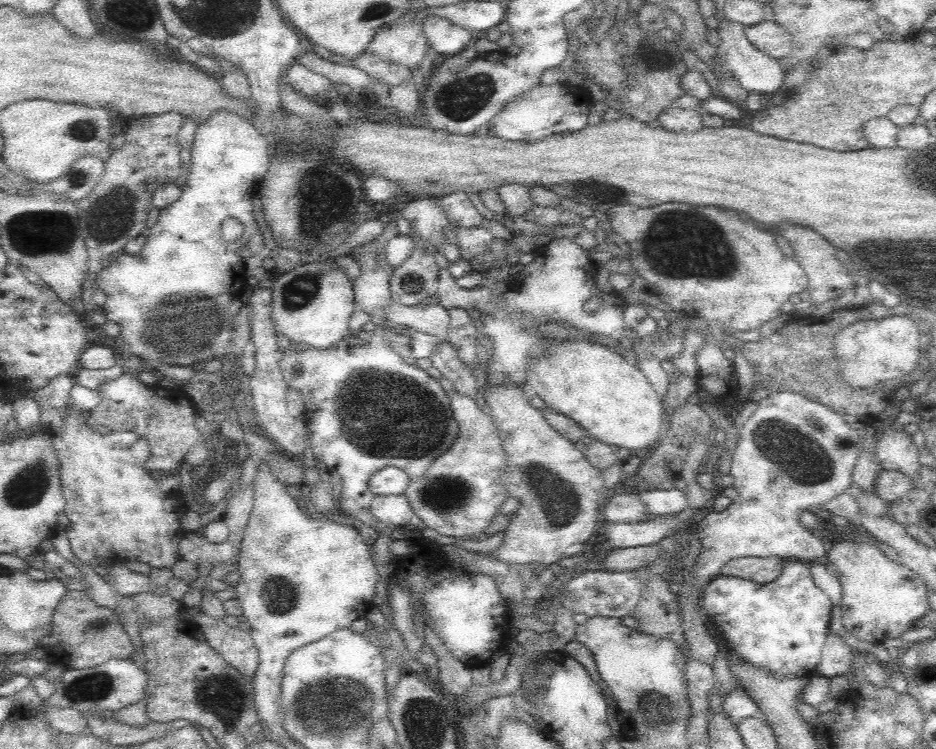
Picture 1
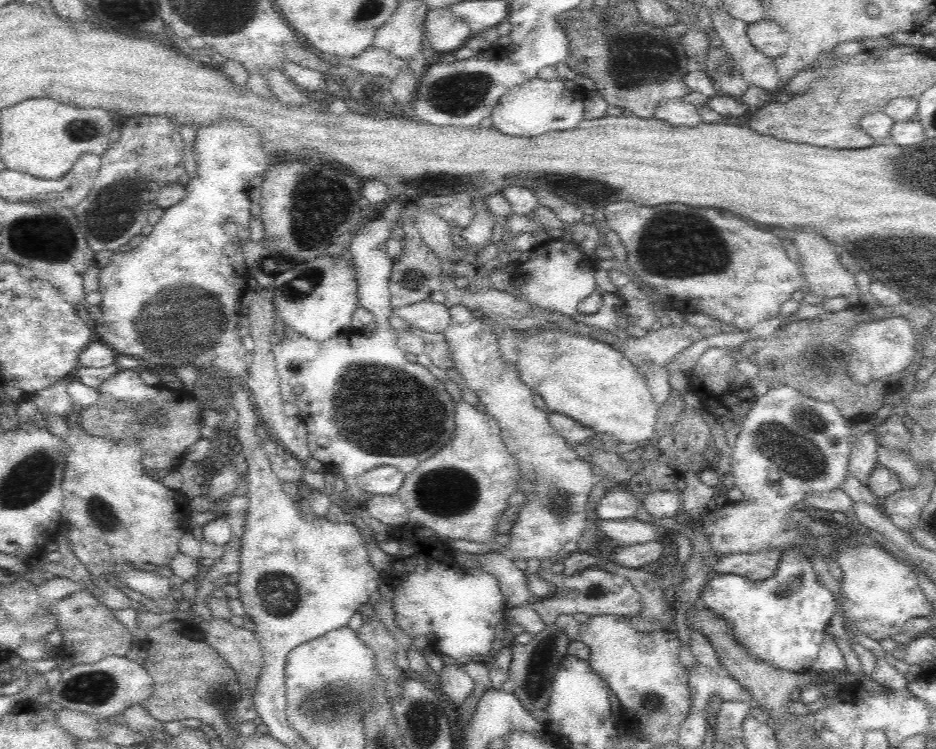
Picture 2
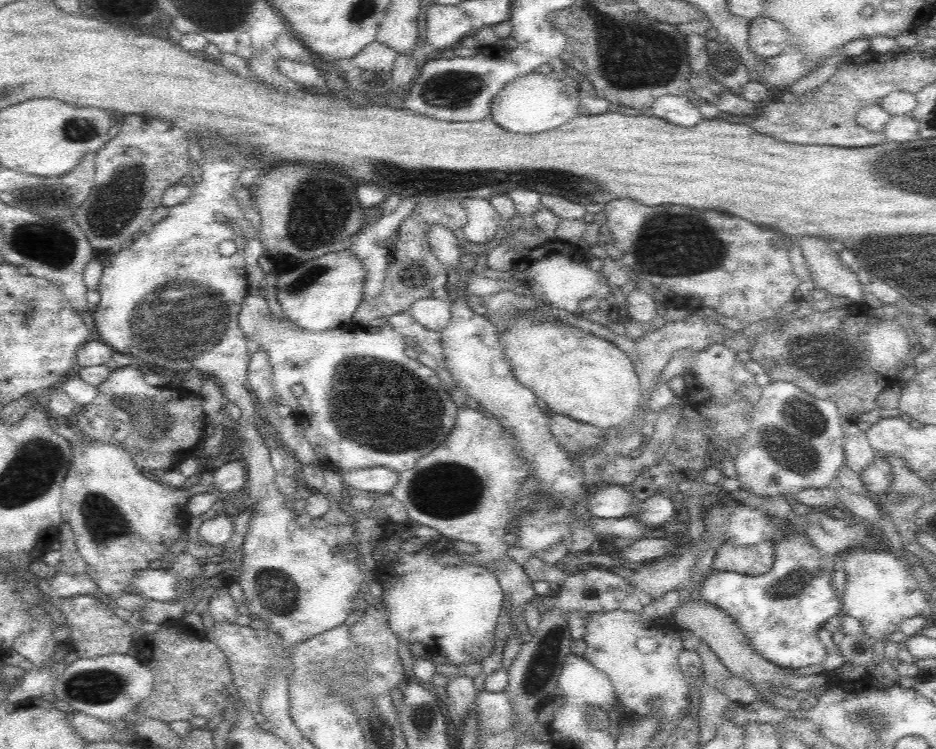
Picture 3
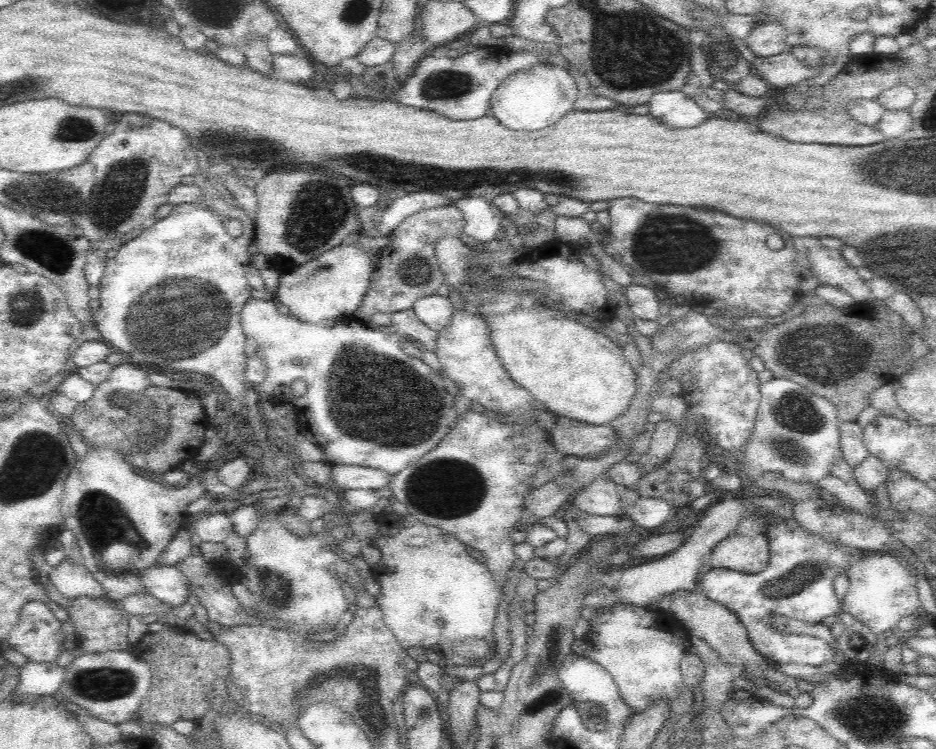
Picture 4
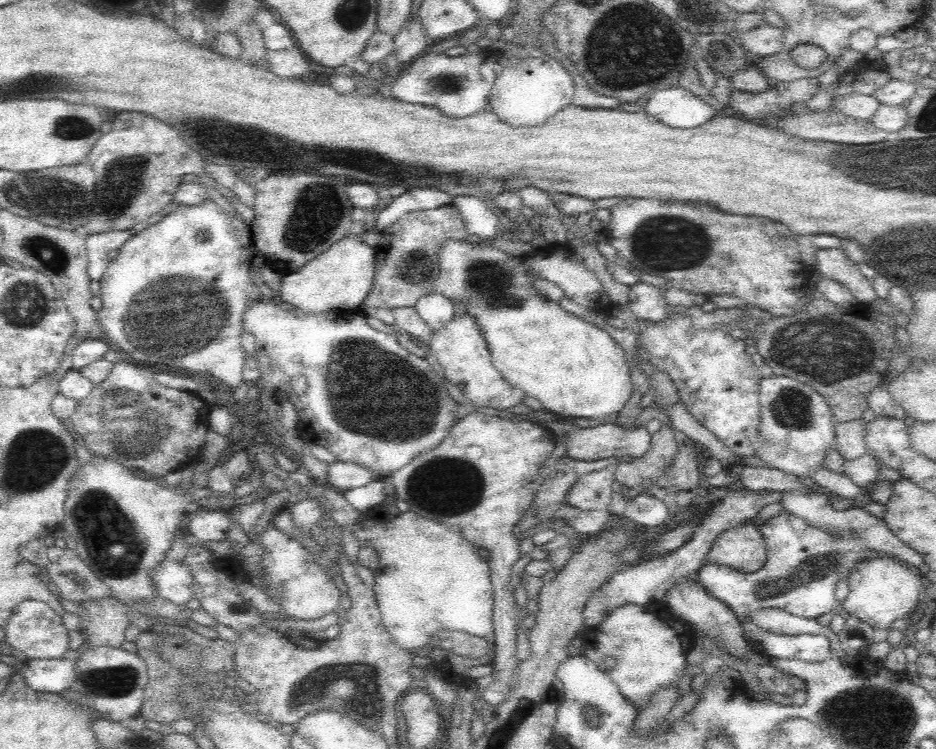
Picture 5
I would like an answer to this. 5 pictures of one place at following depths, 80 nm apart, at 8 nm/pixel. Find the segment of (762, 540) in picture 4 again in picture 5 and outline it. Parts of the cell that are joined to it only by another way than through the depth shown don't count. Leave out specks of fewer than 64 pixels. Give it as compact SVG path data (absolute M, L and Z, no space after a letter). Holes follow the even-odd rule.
M747 522L730 527L717 536L704 562L751 573L760 570L766 559L767 550L761 532Z

